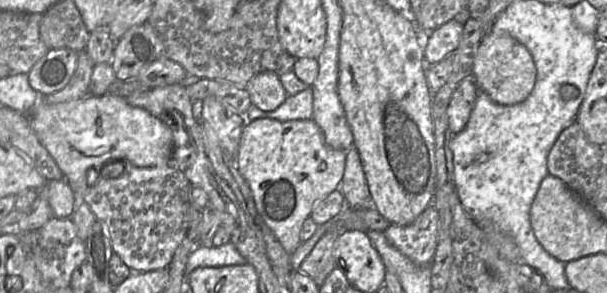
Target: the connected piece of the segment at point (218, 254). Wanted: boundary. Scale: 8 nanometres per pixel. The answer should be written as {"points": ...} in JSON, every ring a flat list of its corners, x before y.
{"points":[[231,242,218,247,198,245,189,256,186,267,186,277,187,274,198,267,220,267,243,265,245,263,247,263,246,259]]}

